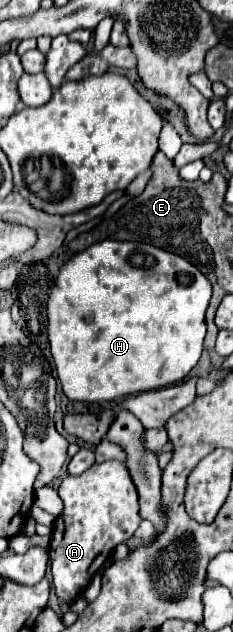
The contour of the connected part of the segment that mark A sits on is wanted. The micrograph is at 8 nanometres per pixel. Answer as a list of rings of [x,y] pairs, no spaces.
[[[121,461],[95,463],[79,477],[67,475],[59,485],[59,497],[65,509],[53,523],[49,543],[53,587],[59,599],[75,599],[85,591],[91,577],[103,567],[113,549],[127,543],[137,531],[141,523],[139,501],[129,471]]]

